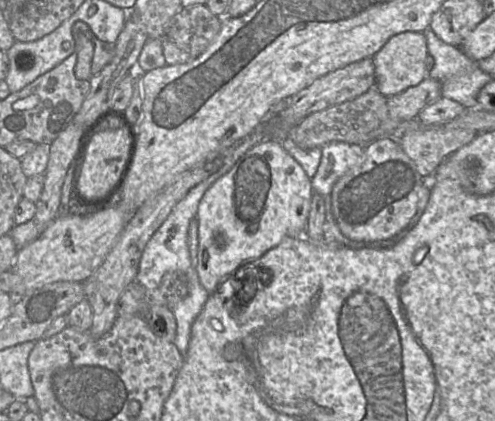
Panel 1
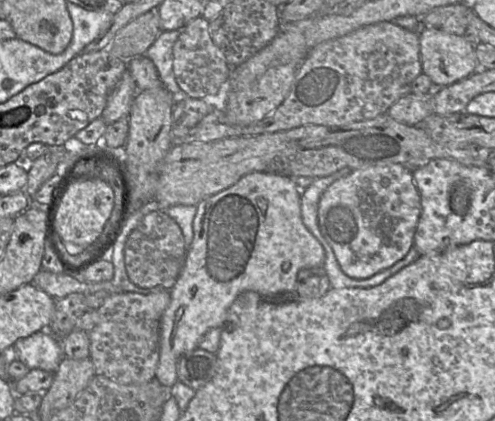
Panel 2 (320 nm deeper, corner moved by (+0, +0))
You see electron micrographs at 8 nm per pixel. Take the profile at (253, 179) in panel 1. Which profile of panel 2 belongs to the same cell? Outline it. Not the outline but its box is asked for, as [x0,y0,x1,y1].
[155,173,325,388]

